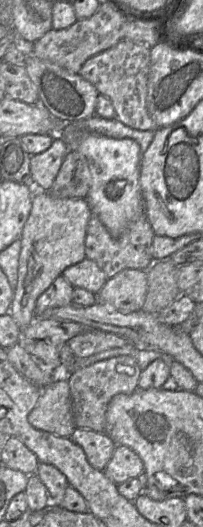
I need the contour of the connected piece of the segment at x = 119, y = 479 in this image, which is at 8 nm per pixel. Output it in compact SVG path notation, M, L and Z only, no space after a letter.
M117 445L103 472L118 485L128 479L137 478L144 472L144 464L139 455L131 448L125 445Z

